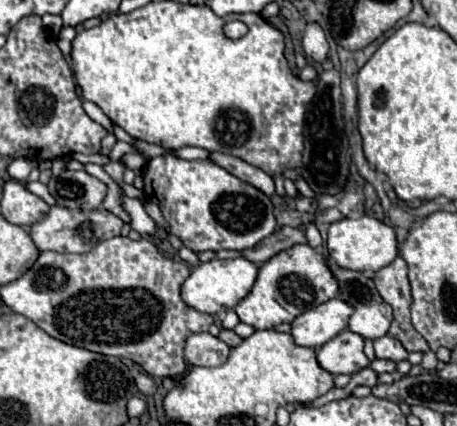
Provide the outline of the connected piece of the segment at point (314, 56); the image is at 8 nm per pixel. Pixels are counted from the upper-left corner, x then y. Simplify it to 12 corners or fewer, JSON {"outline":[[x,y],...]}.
{"outline":[[308,24],[302,38],[306,58],[322,64],[328,42],[318,24]]}

